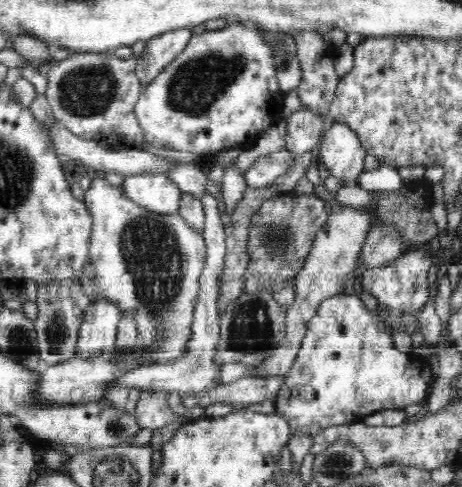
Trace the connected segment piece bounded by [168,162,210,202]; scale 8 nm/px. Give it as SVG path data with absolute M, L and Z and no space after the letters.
M170 163L168 177L178 185L183 194L189 194L198 201L202 201L202 194L206 191L206 184L210 182L206 172L200 171L200 167L190 165L190 163Z

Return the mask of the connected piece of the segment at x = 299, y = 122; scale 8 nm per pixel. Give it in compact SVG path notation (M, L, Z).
M302 108L287 119L285 149L295 155L316 152L329 121Z

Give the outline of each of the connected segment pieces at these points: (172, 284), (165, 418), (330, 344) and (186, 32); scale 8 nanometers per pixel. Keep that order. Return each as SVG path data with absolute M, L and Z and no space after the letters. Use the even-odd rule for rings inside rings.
M94 174L91 178L91 185L85 192L84 203L92 215L92 236L89 239L88 262L84 264L84 270L81 271L78 281L83 286L85 295L94 301L106 300L116 304L122 314L131 314L137 328L137 360L144 365L170 364L178 358L182 358L188 350L188 342L191 338L191 324L193 323L193 314L199 294L199 280L205 265L206 247L203 235L196 231L194 227L182 218L178 213L158 214L144 209L130 197L126 197L120 188L110 185L101 174Z
M166 391L142 392L134 412L136 421L141 428L155 431L180 418L170 409L168 396Z
M340 294L324 299L305 333L296 360L281 380L280 393L275 398L276 412L288 422L291 435L304 432L314 437L320 430L363 423L367 415L380 410L402 411L429 398L436 379L436 364L427 357L398 351L388 324L376 312L366 310L360 298Z
M192 26L176 28L147 41L143 53L137 58L135 72L143 86L148 86L181 54L192 36L191 30Z

